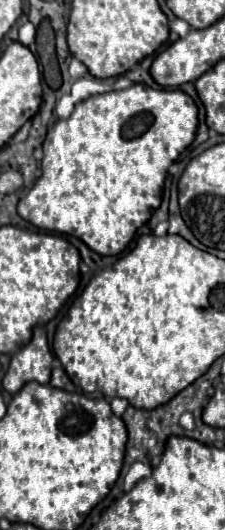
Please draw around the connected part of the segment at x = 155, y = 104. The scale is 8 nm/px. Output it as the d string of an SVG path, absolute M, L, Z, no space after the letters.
M133 84L133 86L125 88L125 90L91 96L91 98L75 104L73 114L69 118L65 118L65 120L59 120L53 126L53 132L45 138L45 142L43 142L43 160L41 160L41 172L43 174L35 180L33 188L25 194L25 198L19 200L17 212L19 212L19 216L23 220L31 222L33 226L37 226L41 230L51 230L51 232L61 232L61 234L77 236L93 252L103 254L103 256L115 256L115 254L123 252L129 246L129 242L133 240L137 228L141 228L151 218L151 214L159 208L159 204L161 204L161 190L163 190L163 182L165 182L167 170L177 160L177 156L193 142L195 132L197 132L197 106L195 106L193 98L187 96L181 90L163 90L163 88L155 90L155 88L149 88L145 84Z

